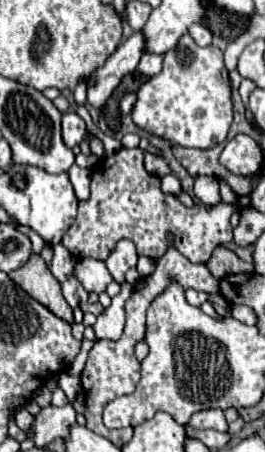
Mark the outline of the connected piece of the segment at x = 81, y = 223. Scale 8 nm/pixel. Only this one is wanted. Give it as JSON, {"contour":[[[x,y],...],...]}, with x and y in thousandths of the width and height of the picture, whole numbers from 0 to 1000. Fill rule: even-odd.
{"contour":[[[445,330],[423,347],[400,347],[370,356],[347,374],[347,400],[340,400],[340,436],[332,445],[294,449],[294,480],[279,498],[249,511],[242,520],[242,546],[279,564],[279,573],[400,573],[430,542],[453,529],[491,529],[521,542],[521,564],[551,564],[566,573],[604,573],[626,560],[626,511],[657,515],[657,542],[672,555],[725,582],[777,582],[823,542],[853,542],[875,533],[875,498],[868,498],[868,476],[898,467],[898,454],[868,449],[823,449],[800,462],[777,462],[762,454],[702,458],[672,445],[657,431],[619,431],[604,418],[604,396],[589,387],[566,387],[543,374],[543,347],[536,330]]]}

